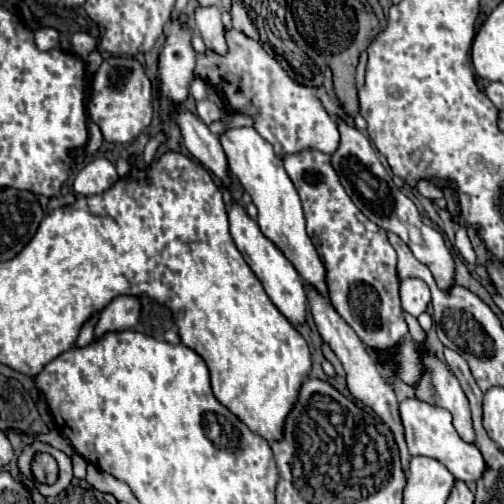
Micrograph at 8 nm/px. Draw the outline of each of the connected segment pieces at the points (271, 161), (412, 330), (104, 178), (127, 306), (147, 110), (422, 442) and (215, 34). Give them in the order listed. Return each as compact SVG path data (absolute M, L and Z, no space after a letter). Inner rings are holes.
M253 127L229 129L227 133L219 135L219 141L227 155L231 173L241 181L241 185L251 195L251 199L259 211L257 223L259 223L263 235L293 263L293 267L297 269L297 273L309 287L313 287L315 291L321 291L321 295L329 297L325 265L321 263L317 247L313 245L311 237L307 235L301 199L283 167L283 161L279 161L275 157L273 147L269 147L269 143Z
M405 313L405 321L407 321L407 325L409 325L409 335L411 335L415 341L421 341L421 339L425 339L425 331L421 329L419 321L417 321L413 315Z
M101 157L101 159L91 161L77 173L77 177L73 181L73 189L79 195L91 197L101 191L107 191L117 179L119 179L119 175L115 171L115 165Z
M117 297L113 299L113 303L109 303L109 307L105 307L105 311L101 311L99 321L95 325L95 341L103 339L103 335L107 335L109 331L127 331L131 329L137 319L139 319L139 299L137 297Z
M107 57L93 77L89 99L89 115L101 127L105 141L129 143L153 119L153 85L147 79L143 65L133 57Z
M413 397L413 399L405 399L403 403L399 403L399 413L401 413L407 447L409 447L411 455L425 455L425 457L433 457L433 459L441 461L463 483L479 481L483 477L483 473L489 469L479 447L475 443L461 441L461 437L457 435L453 423L451 423L449 411L445 411L441 407L433 407L429 403L421 403L419 399Z
M197 5L193 9L193 25L201 31L201 37L205 41L205 45L217 53L225 53L227 45L225 45L225 27L221 21L221 11L219 7L211 5L211 7L203 7Z

